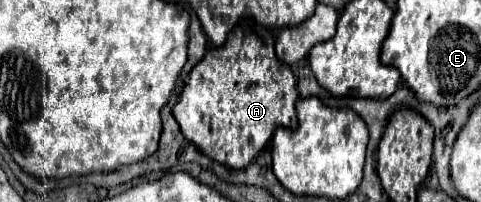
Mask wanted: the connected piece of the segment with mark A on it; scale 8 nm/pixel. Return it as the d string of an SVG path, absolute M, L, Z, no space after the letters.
M242 21L220 47L210 49L192 69L172 113L184 133L210 159L232 169L244 169L268 143L278 127L296 127L296 77L274 53L272 33L252 21Z

